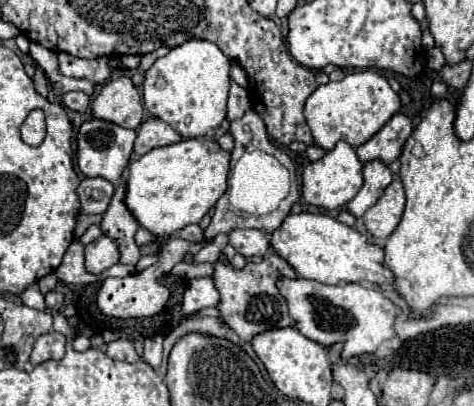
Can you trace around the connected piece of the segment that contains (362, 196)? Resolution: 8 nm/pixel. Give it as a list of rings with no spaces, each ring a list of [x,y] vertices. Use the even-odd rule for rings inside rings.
[[[378,159],[368,161],[364,165],[364,187],[360,189],[360,193],[346,205],[348,211],[356,217],[362,217],[366,213],[368,207],[372,207],[378,197],[384,193],[384,189],[392,183],[394,173],[390,171],[390,167]]]

